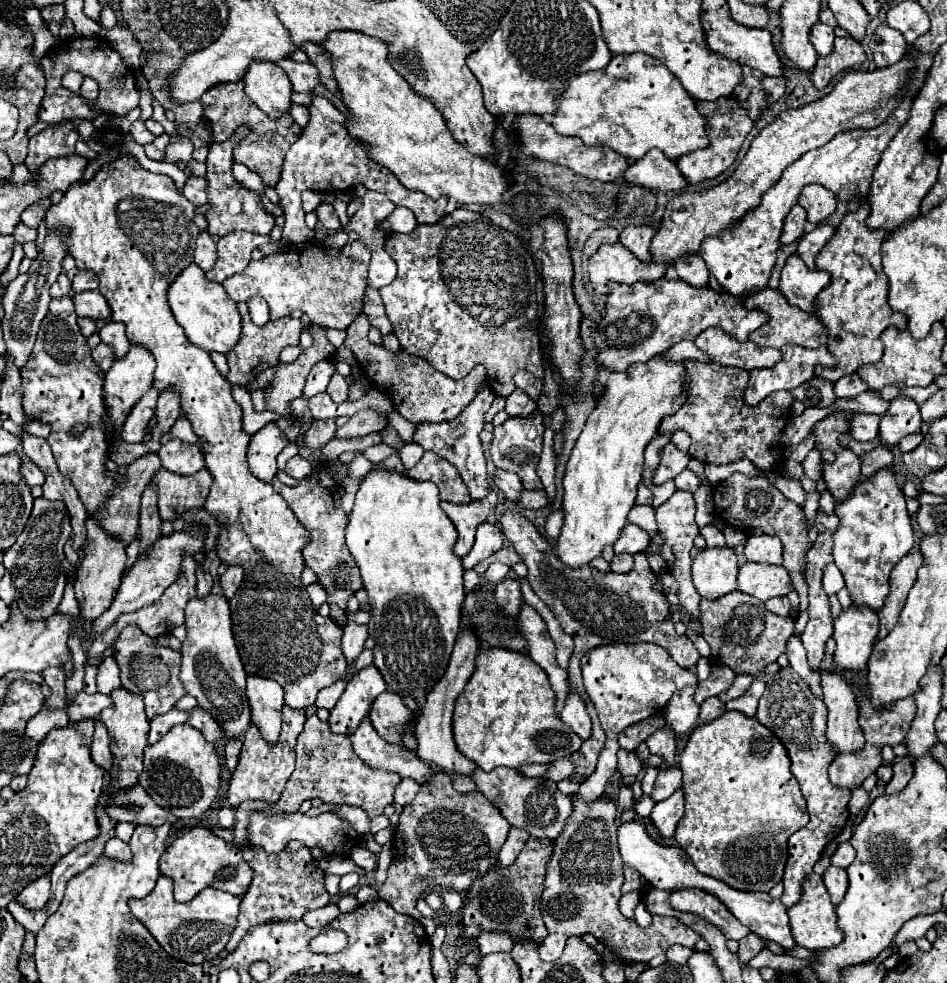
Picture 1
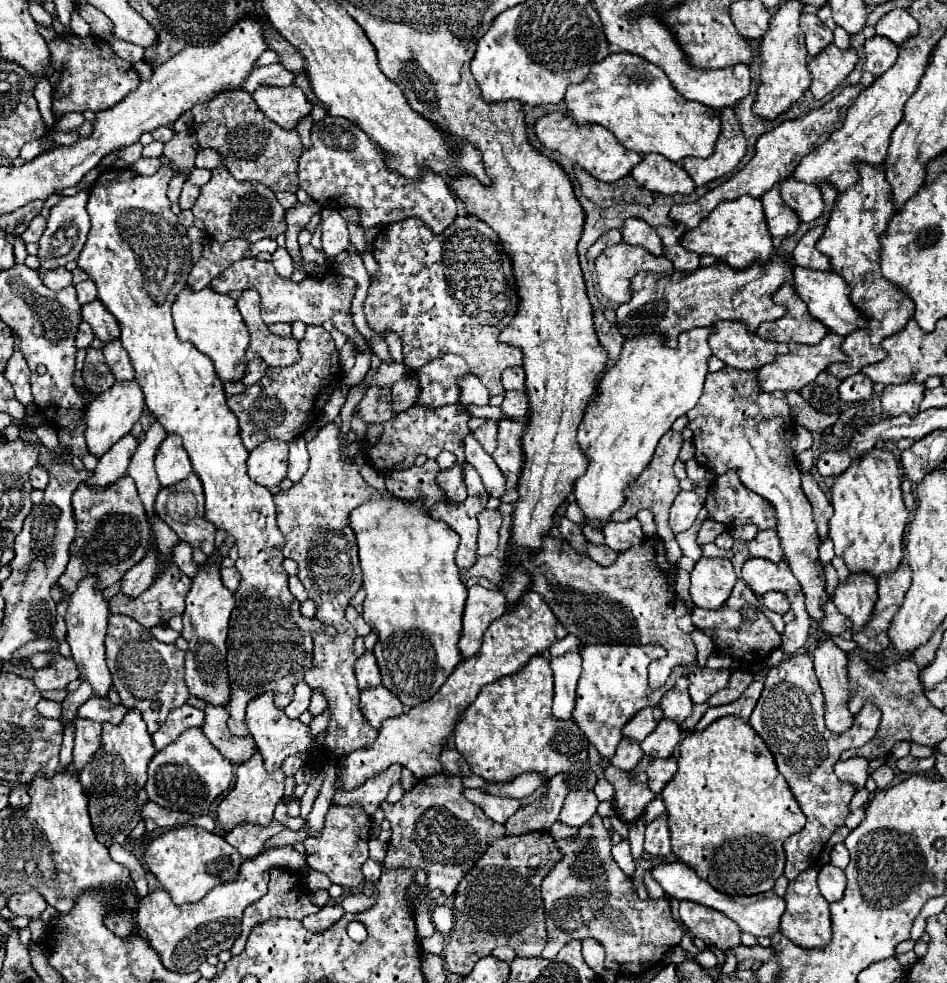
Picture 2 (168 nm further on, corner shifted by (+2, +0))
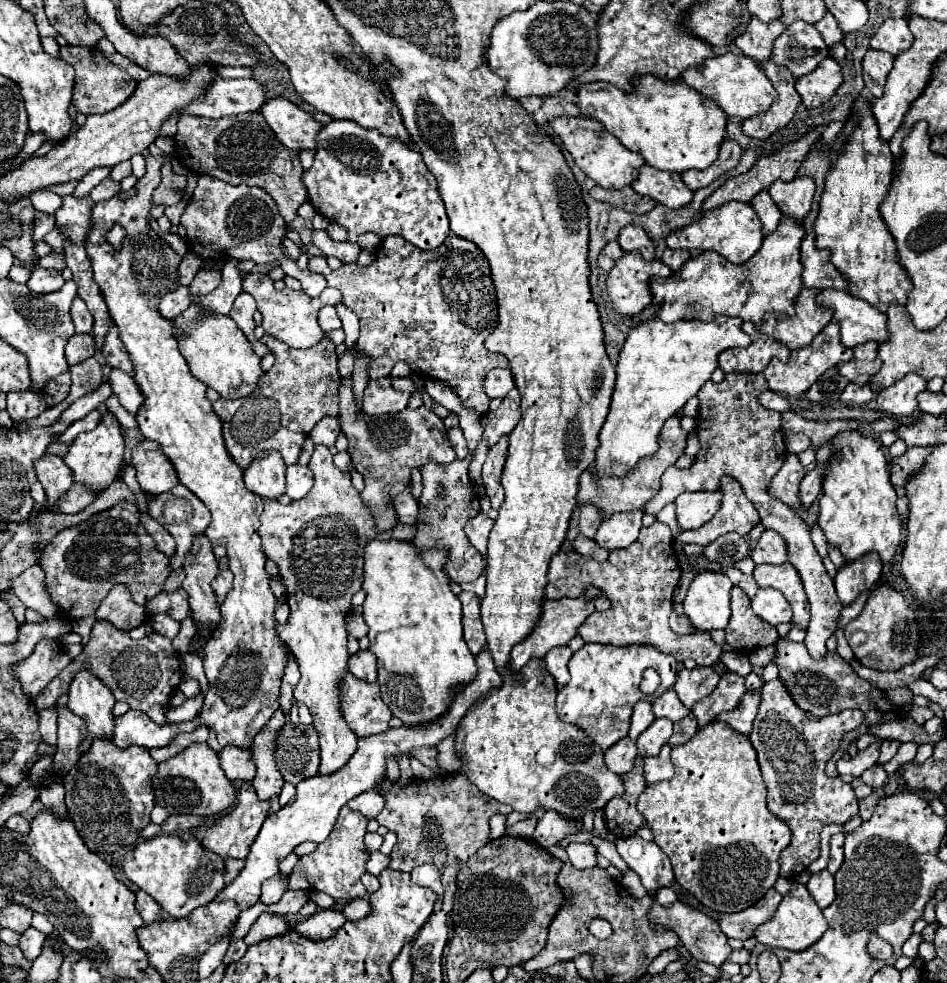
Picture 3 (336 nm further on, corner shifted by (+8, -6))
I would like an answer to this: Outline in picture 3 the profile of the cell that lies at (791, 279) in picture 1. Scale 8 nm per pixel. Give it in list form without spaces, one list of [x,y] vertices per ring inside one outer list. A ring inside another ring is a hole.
[[[822,290],[816,300],[818,304],[830,306],[834,310],[834,322],[840,324],[842,344],[846,348],[854,348],[868,340],[878,344],[888,340],[886,314],[874,310],[874,306],[868,302],[862,302],[842,290]]]

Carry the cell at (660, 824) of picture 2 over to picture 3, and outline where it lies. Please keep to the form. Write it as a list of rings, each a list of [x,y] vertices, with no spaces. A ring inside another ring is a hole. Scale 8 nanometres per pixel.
[[[638,834],[616,840],[616,850],[622,860],[640,876],[642,886],[650,896],[660,888],[674,884],[674,872],[670,858],[654,842],[642,840]]]

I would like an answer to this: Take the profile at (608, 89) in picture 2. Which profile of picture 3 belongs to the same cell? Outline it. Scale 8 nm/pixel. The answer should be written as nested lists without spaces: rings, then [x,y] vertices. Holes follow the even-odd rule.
[[[646,74],[634,80],[634,92],[594,82],[580,86],[576,96],[584,116],[602,122],[626,148],[642,154],[658,170],[680,174],[686,170],[704,170],[718,158],[720,144],[726,138],[726,112],[684,82],[658,82],[658,78]]]

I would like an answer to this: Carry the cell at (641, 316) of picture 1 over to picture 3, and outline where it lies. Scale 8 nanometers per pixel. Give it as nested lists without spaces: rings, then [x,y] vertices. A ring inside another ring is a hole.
[[[782,218],[780,226],[768,234],[762,242],[762,248],[758,254],[754,254],[748,262],[744,264],[730,264],[726,258],[722,258],[718,252],[702,252],[698,258],[688,260],[680,272],[676,272],[670,278],[654,278],[650,288],[654,302],[640,314],[634,316],[634,324],[650,318],[660,318],[664,322],[674,322],[674,320],[706,320],[710,322],[714,316],[738,316],[742,320],[750,320],[756,326],[762,324],[764,314],[774,310],[782,314],[794,314],[794,298],[802,290],[802,264],[800,264],[800,242],[804,238],[804,228],[800,222],[794,222],[792,218]]]

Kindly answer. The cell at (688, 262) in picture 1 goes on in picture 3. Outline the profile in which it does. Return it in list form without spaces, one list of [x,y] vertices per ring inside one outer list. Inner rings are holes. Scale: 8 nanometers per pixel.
[[[666,248],[666,250],[664,250],[664,254],[662,254],[662,262],[664,262],[664,264],[668,264],[674,272],[676,272],[676,270],[680,270],[680,268],[682,268],[682,264],[686,264],[688,260],[690,260],[688,250],[670,250],[670,248]]]

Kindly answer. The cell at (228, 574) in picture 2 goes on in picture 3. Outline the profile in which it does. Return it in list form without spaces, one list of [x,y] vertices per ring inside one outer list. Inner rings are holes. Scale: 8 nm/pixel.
[[[224,568],[224,570],[218,572],[218,576],[216,576],[214,582],[212,582],[212,590],[214,590],[214,594],[218,596],[220,602],[222,602],[222,598],[226,596],[226,592],[230,590],[230,586],[232,586],[232,572]]]

